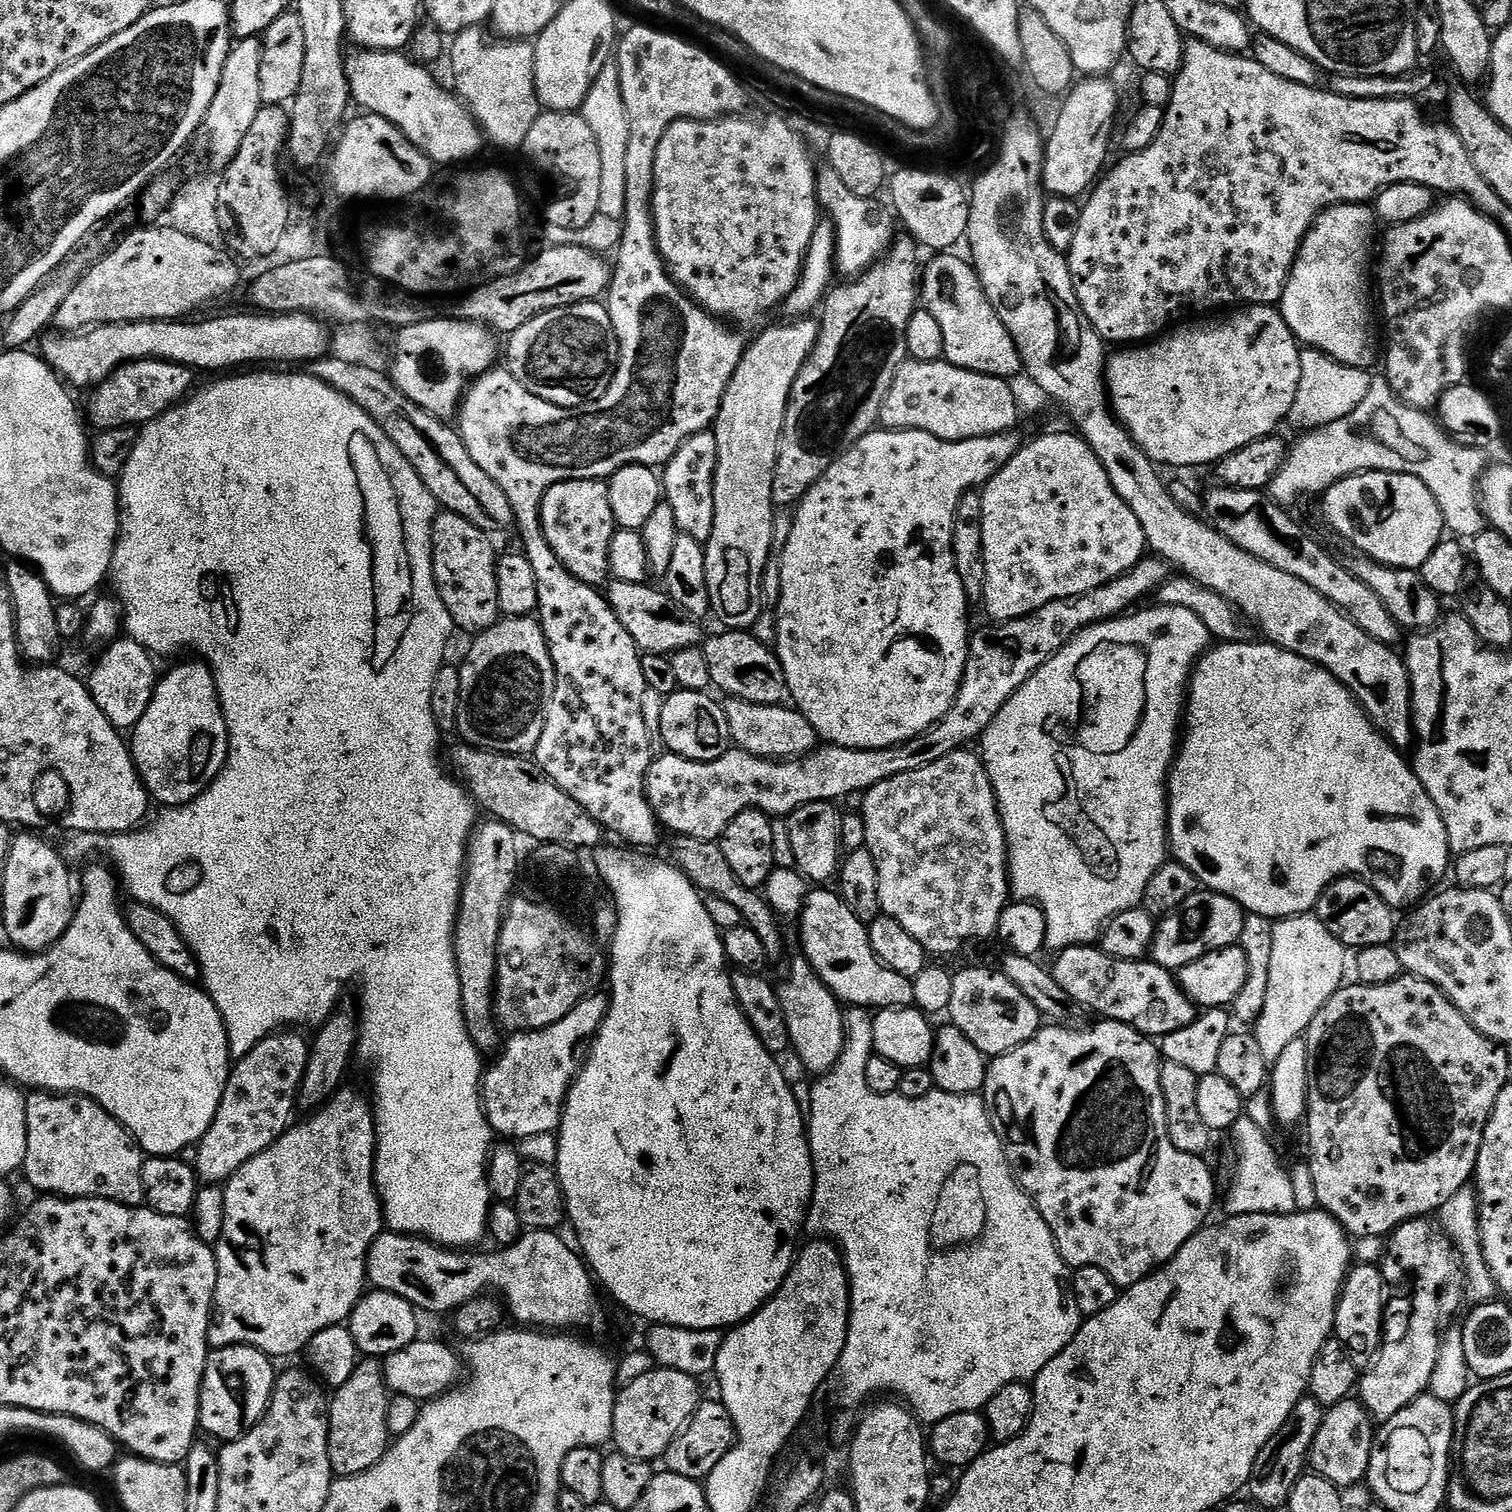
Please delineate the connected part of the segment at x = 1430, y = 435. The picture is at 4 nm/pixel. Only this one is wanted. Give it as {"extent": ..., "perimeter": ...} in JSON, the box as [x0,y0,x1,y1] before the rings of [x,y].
{"extent":[1270,379,1486,538],"perimeter":[[[1373,379],[1370,390],[1362,402],[1358,402],[1358,410],[1354,414],[1346,414],[1345,417],[1331,422],[1330,425],[1312,431],[1305,431],[1300,441],[1294,443],[1288,449],[1288,456],[1280,472],[1272,479],[1270,495],[1277,504],[1292,506],[1299,496],[1308,496],[1311,492],[1323,494],[1330,486],[1334,486],[1347,476],[1357,476],[1359,472],[1397,472],[1398,474],[1410,474],[1418,478],[1434,494],[1434,502],[1442,510],[1444,527],[1453,537],[1471,538],[1485,531],[1484,515],[1480,509],[1478,489],[1480,478],[1484,474],[1486,461],[1485,453],[1478,448],[1463,448],[1456,443],[1443,427],[1435,419],[1432,420],[1427,411],[1419,408],[1411,408],[1409,404],[1403,404],[1392,392],[1387,379]]]}

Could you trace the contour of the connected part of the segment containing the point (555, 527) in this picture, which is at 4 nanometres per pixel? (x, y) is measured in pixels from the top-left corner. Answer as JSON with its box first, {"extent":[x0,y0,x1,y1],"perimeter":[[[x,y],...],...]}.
{"extent":[540,480,618,586],"perimeter":[[[567,480],[546,490],[540,507],[540,521],[546,542],[558,554],[558,562],[578,578],[593,586],[604,586],[610,580],[610,542],[618,530],[610,506],[610,490],[602,480]]]}

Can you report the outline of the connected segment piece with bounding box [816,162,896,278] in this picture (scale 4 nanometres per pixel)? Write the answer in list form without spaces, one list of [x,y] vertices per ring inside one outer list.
[[[826,162],[821,163],[816,169],[816,199],[819,200],[821,209],[826,213],[832,227],[836,229],[835,271],[839,275],[840,272],[844,278],[855,278],[862,275],[891,248],[896,232],[892,226],[892,220],[894,224],[893,213],[873,198],[858,198],[858,194],[853,194],[842,183],[842,178],[834,171],[834,166],[830,166]]]

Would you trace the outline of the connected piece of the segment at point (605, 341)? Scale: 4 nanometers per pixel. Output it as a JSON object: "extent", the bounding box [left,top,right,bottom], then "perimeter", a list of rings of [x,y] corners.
{"extent":[506,302,620,408],"perimeter":[[[600,302],[571,304],[538,314],[526,326],[518,326],[507,340],[506,367],[512,376],[530,394],[563,408],[581,408],[602,398],[610,390],[610,382],[620,364],[620,343],[614,322],[610,322],[607,307]]]}

